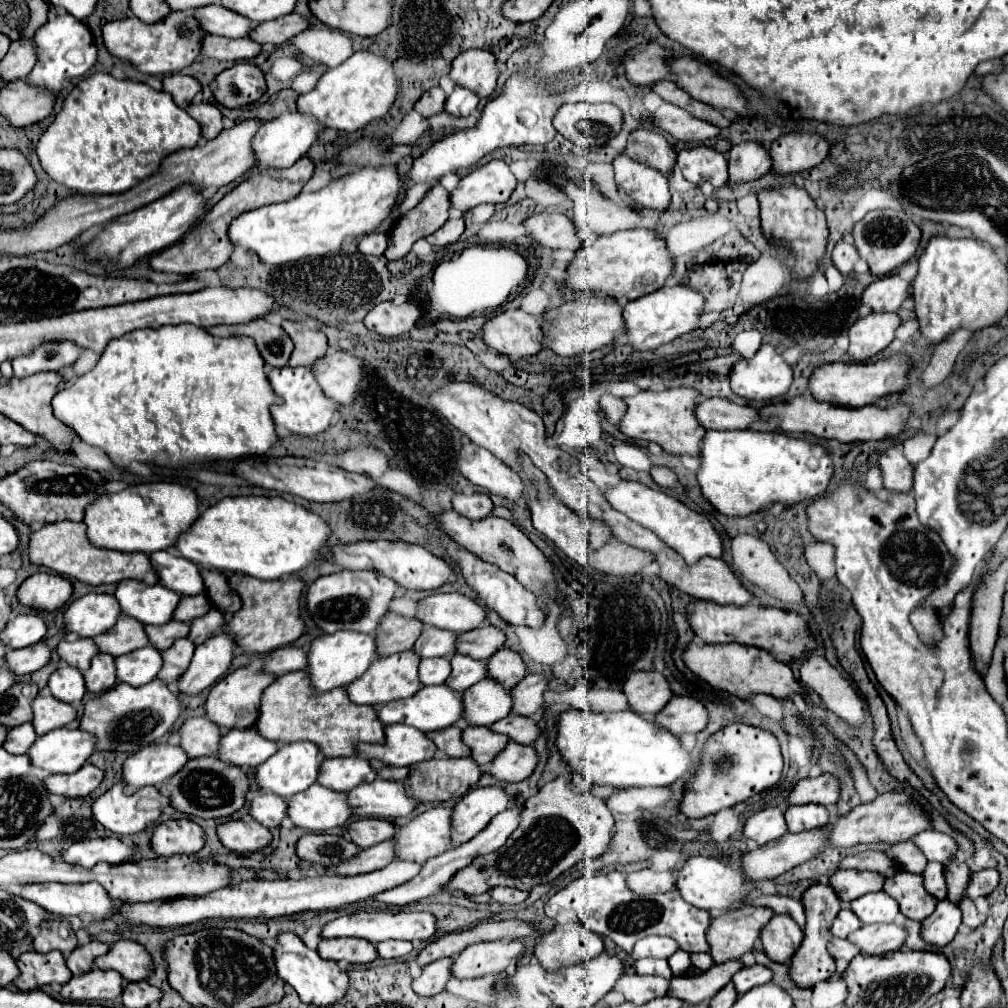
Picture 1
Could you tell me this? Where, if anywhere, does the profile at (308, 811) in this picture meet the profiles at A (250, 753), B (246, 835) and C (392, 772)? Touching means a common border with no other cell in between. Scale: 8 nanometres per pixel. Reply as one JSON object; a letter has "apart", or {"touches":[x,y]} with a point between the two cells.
{"A":"apart","B":"apart","C":"apart"}

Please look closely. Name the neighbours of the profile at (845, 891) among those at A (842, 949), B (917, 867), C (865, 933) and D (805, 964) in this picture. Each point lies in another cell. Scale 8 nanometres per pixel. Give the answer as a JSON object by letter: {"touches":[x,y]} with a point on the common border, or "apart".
{"A":"apart","B":"apart","C":"apart","D":{"touches":[835,892]}}

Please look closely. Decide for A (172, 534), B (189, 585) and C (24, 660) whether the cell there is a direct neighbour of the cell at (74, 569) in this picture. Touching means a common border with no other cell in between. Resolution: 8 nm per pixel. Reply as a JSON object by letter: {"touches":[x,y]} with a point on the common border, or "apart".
{"A":{"touches":[108,548]},"B":{"touches":[154,568]},"C":"apart"}

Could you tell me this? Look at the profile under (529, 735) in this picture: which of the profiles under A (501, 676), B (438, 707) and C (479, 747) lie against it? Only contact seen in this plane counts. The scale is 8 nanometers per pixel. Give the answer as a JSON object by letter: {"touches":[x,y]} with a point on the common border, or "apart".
{"A":"apart","B":"apart","C":{"touches":[500,733]}}

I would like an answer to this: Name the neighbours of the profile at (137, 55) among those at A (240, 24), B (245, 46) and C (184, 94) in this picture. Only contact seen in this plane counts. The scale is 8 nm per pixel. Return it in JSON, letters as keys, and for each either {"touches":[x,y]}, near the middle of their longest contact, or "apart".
{"A":{"touches":[200,23]},"B":{"touches":[201,44]},"C":{"touches":[172,73]}}

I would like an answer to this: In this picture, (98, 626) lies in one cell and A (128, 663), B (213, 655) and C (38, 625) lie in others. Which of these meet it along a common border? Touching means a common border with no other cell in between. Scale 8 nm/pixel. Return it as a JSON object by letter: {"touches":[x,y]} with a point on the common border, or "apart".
{"A":"apart","B":"apart","C":"apart"}

